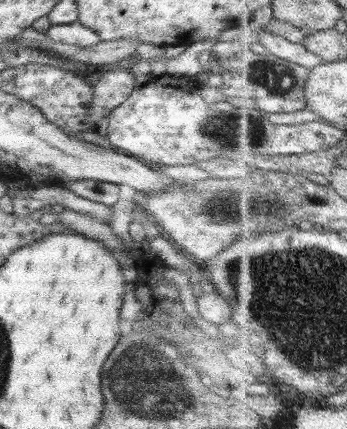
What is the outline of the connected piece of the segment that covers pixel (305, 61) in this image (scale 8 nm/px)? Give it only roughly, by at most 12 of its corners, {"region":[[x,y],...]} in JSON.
{"region":[[261,32],[256,45],[309,69],[327,62],[303,44]]}

